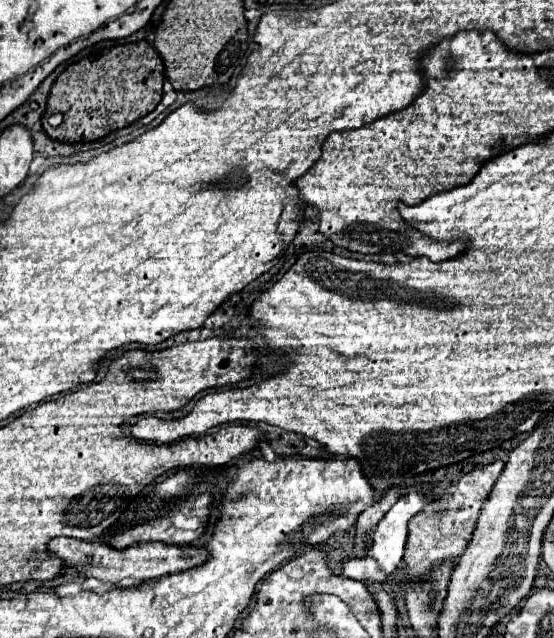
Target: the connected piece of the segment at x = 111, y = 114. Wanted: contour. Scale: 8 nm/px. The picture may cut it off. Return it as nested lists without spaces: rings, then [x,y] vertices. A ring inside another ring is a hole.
[[[148,40],[132,44],[116,44],[108,50],[102,50],[102,54],[96,60],[84,58],[70,64],[56,78],[48,96],[48,108],[44,112],[42,126],[50,138],[56,138],[58,130],[64,142],[96,140],[152,112],[162,100],[162,86],[164,86],[164,64],[160,54],[152,48]],[[56,112],[60,112],[64,120],[60,126],[54,128],[48,124],[48,118]]]

